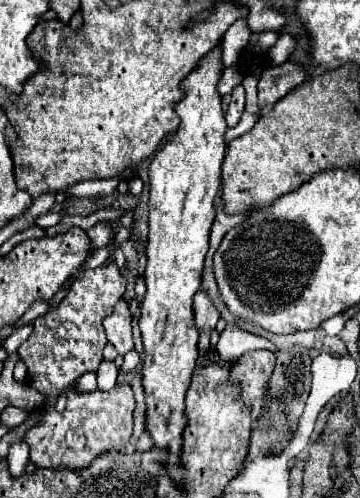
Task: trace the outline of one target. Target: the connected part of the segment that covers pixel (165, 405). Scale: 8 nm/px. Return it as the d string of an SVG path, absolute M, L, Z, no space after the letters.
M215 46L199 66L181 82L183 98L173 106L181 124L175 136L155 154L149 166L149 240L147 240L147 270L145 286L147 294L141 306L139 328L145 344L145 360L141 368L145 402L147 402L147 428L155 446L169 448L169 474L173 480L181 480L179 452L181 434L185 428L185 392L191 382L193 364L197 360L197 330L193 320L193 296L201 286L201 272L205 254L209 250L209 232L215 220L215 200L221 188L221 162L225 156L225 116L221 110L221 94L217 90L223 74L223 46Z

